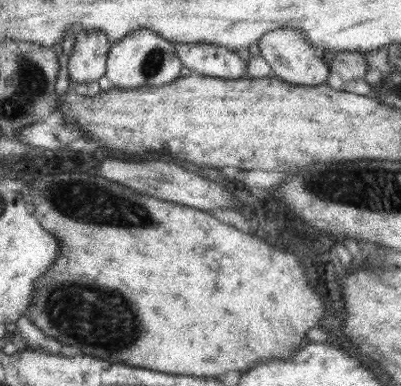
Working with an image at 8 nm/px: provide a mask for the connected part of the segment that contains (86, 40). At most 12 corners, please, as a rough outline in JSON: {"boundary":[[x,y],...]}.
{"boundary":[[99,30],[75,31],[69,81],[106,76],[111,42]]}

